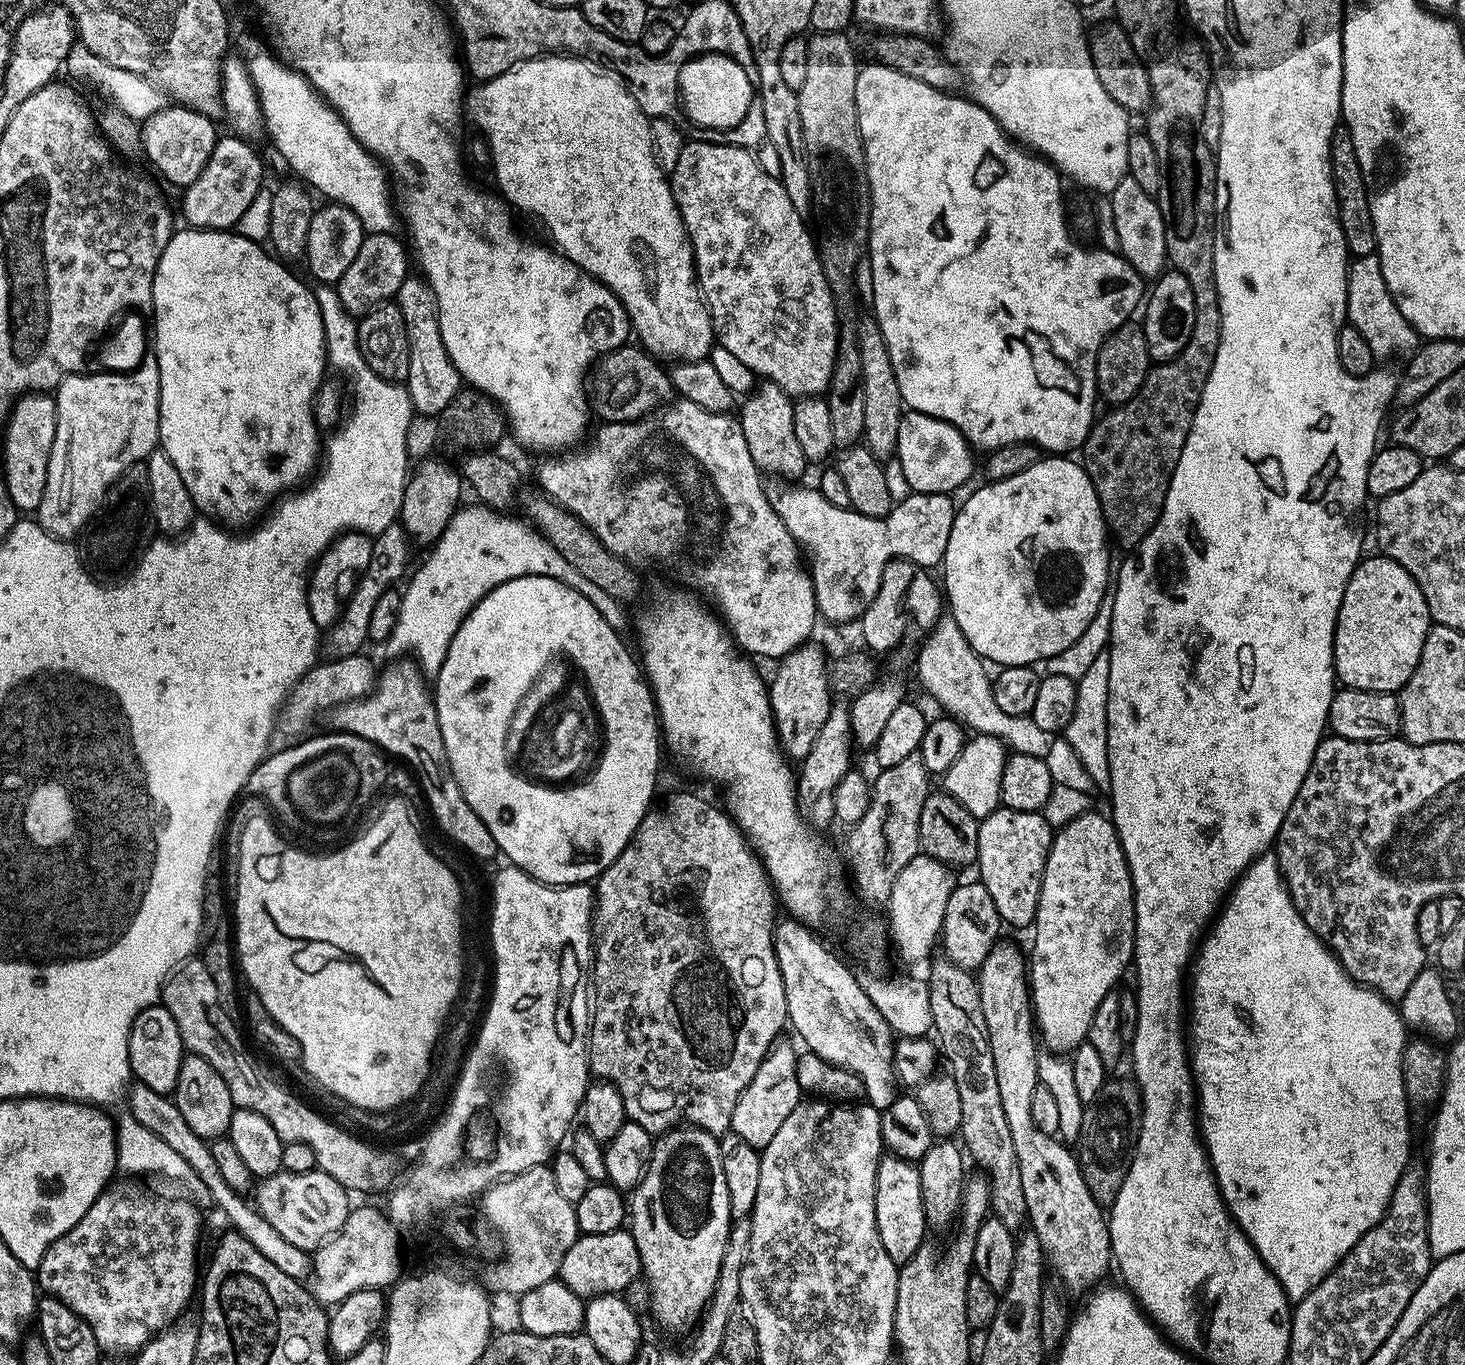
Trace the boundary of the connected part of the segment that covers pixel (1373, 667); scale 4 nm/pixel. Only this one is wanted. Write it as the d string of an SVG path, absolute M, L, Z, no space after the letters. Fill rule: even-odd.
M1375 555L1361 559L1342 594L1332 659L1343 687L1396 694L1418 666L1422 642L1426 642L1433 619L1418 582L1398 562Z

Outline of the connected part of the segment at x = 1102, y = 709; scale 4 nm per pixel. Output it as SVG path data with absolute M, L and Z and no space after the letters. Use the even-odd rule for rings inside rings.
M1107 651L1098 654L1086 674L1076 681L1074 718L1070 718L1062 736L1074 746L1074 754L1086 768L1086 774L1096 783L1097 789L1107 789L1110 782L1110 754L1108 753L1108 695L1110 694L1110 658Z

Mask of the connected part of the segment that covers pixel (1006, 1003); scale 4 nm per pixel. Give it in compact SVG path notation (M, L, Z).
M996 943L990 954L986 954L978 970L978 983L990 1049L994 1054L999 1097L1022 1174L1027 1223L1038 1242L1042 1242L1047 1263L1060 1271L1059 1283L1069 1293L1087 1293L1099 1276L1107 1274L1108 1264L1110 1268L1113 1263L1108 1217L1094 1194L1090 1194L1090 1186L1086 1186L1075 1151L1065 1141L1038 1130L1034 1122L1032 1107L1038 1083L1038 1029L1034 1023L1030 974L1026 969L1025 953L1023 956L1014 945L1004 943Z

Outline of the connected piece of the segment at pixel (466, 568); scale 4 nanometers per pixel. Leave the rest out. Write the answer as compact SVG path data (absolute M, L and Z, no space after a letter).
M487 506L475 507L461 507L452 515L444 533L431 545L428 561L417 570L412 581L407 581L408 589L402 592L394 645L400 652L416 655L415 663L425 677L435 678L439 674L458 626L462 626L476 603L490 590L514 578L549 576L560 580L589 599L612 629L621 634L626 632L628 620L623 605L566 562L542 535L504 516L508 514L503 511Z

